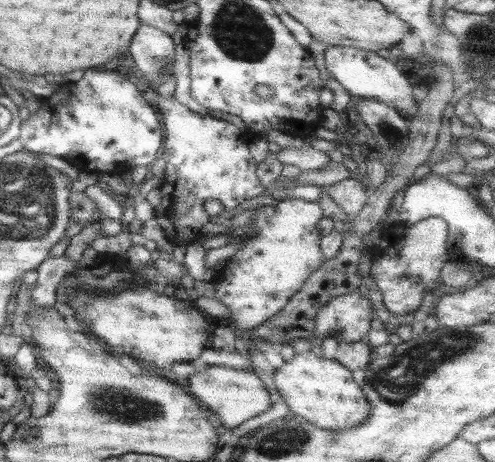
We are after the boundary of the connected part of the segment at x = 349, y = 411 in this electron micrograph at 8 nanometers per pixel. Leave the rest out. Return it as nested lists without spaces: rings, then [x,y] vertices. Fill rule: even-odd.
[[[317,351],[295,352],[291,359],[273,371],[273,385],[288,410],[319,429],[349,429],[369,416],[372,408],[345,366],[326,359]]]

